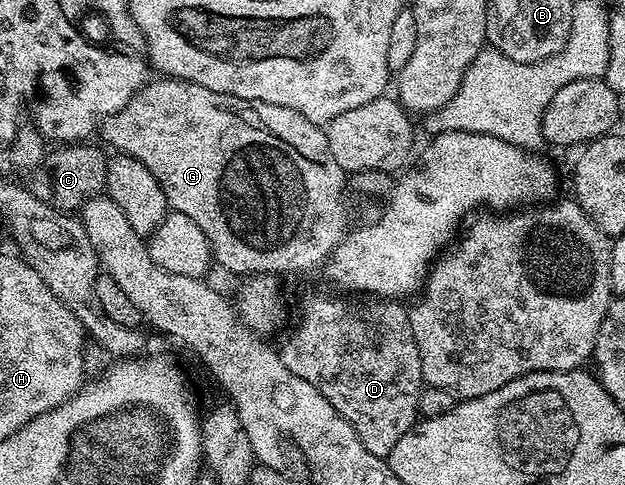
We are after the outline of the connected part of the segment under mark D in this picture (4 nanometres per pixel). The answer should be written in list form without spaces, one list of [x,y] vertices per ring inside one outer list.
[[[315,293],[304,299],[299,326],[281,345],[281,356],[293,375],[313,383],[333,403],[357,431],[365,451],[385,459],[397,447],[397,439],[410,431],[420,416],[419,397],[425,382],[411,330],[411,314],[395,299],[339,296],[343,297]]]

